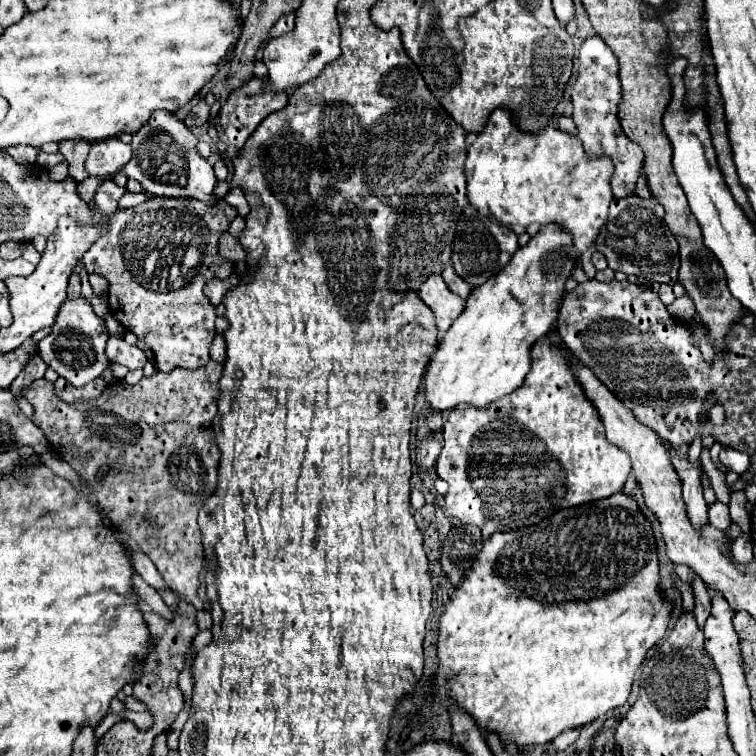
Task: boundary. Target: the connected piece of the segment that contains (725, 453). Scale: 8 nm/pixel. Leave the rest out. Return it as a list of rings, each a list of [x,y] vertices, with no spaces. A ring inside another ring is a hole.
[[[722,448],[718,458],[726,466],[726,470],[732,470],[736,474],[744,474],[750,468],[750,456],[746,452],[740,452],[734,448]]]

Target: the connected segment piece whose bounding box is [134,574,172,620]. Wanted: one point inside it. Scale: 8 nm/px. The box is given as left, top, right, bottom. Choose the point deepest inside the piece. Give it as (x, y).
(148, 595)

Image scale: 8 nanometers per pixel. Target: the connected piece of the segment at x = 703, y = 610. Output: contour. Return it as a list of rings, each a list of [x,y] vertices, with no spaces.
[[[698,576],[692,582],[692,592],[694,592],[694,600],[696,600],[694,616],[696,616],[696,622],[698,622],[698,628],[704,628],[704,622],[710,616],[710,610],[712,610],[712,598],[708,594],[706,584],[702,580],[698,580]]]

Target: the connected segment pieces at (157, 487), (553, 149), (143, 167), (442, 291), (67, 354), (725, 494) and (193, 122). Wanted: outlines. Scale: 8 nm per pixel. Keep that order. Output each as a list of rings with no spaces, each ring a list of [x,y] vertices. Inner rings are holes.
[[[210,360],[206,366],[198,368],[198,370],[184,370],[184,368],[174,368],[172,372],[164,374],[164,372],[156,372],[154,376],[148,376],[148,378],[142,378],[138,384],[130,386],[126,382],[112,382],[112,384],[106,384],[106,390],[102,392],[100,398],[96,400],[76,400],[74,404],[68,404],[64,400],[60,400],[56,394],[54,394],[54,384],[48,382],[48,380],[34,380],[30,386],[24,388],[24,398],[32,404],[34,408],[34,414],[32,414],[32,422],[44,432],[48,444],[52,450],[58,450],[58,454],[78,472],[80,478],[84,478],[92,488],[94,488],[94,496],[100,504],[100,508],[108,514],[110,522],[114,524],[114,528],[118,532],[124,534],[124,538],[134,544],[132,548],[134,550],[140,550],[144,552],[158,568],[158,572],[162,574],[162,578],[170,584],[170,588],[174,588],[180,596],[184,596],[184,600],[194,606],[196,610],[204,610],[204,604],[202,600],[198,598],[198,576],[200,576],[200,570],[204,566],[204,548],[202,548],[202,542],[200,542],[200,528],[198,528],[198,510],[202,508],[204,500],[210,498],[218,486],[218,462],[220,462],[220,450],[218,450],[218,444],[216,444],[216,438],[214,438],[214,430],[212,430],[212,418],[216,416],[218,412],[218,394],[220,394],[220,386],[218,386],[218,380],[222,376],[222,364],[220,362],[214,362]],[[102,466],[108,466],[108,472],[100,476],[100,468]],[[146,522],[152,522],[154,528],[150,528]]]
[[[496,108],[490,114],[488,124],[478,134],[474,144],[468,148],[466,160],[466,180],[468,180],[468,200],[480,214],[496,220],[504,226],[528,226],[532,222],[538,224],[558,224],[568,230],[574,238],[578,252],[584,252],[598,236],[600,228],[606,224],[608,206],[614,200],[608,180],[612,178],[614,166],[606,154],[588,156],[578,136],[568,134],[558,128],[546,128],[536,134],[522,132],[506,114],[504,108]]]
[[[154,112],[150,120],[132,136],[132,160],[124,166],[128,178],[134,178],[142,188],[154,196],[172,198],[196,198],[206,204],[216,204],[214,194],[220,182],[212,170],[212,164],[196,152],[198,138],[186,128],[184,122],[176,120],[172,112]]]
[[[438,274],[428,276],[428,280],[418,288],[418,296],[434,312],[440,336],[446,334],[446,330],[462,314],[464,304],[466,304],[464,298],[460,298],[448,290],[442,276],[438,276]]]
[[[80,296],[76,300],[64,300],[56,316],[56,322],[52,324],[52,332],[44,340],[38,342],[38,352],[42,360],[48,366],[52,366],[70,384],[84,386],[86,382],[100,376],[110,364],[108,358],[104,356],[104,344],[108,336],[110,332],[104,326],[102,318],[98,318],[90,302]]]
[[[702,448],[700,462],[702,462],[704,472],[706,472],[708,478],[710,478],[710,486],[714,488],[718,502],[722,502],[722,504],[728,506],[728,502],[730,502],[730,490],[728,490],[728,484],[726,484],[726,476],[714,466],[714,462],[712,462],[712,458],[710,458],[710,450]]]
[[[200,100],[192,110],[190,114],[186,116],[186,124],[188,126],[204,126],[206,120],[208,120],[208,114],[210,114],[210,106],[206,104],[206,100]]]

